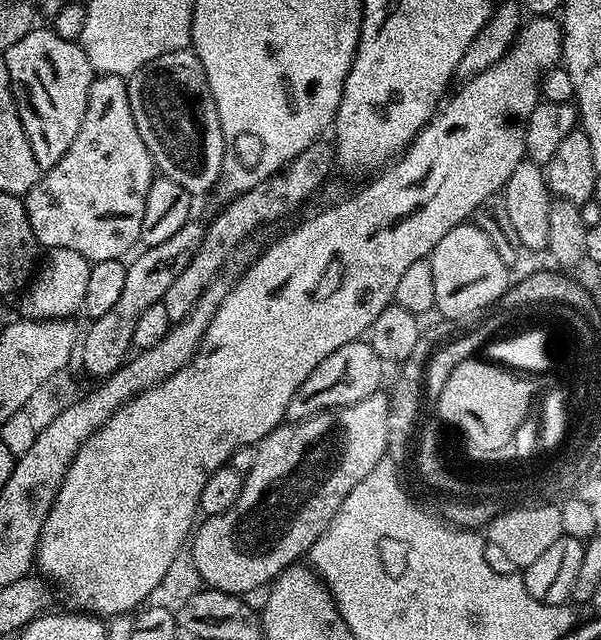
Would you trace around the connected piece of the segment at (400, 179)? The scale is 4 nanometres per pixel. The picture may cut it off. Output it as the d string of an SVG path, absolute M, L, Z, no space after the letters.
M535 17L527 20L519 29L506 54L495 65L488 67L488 71L480 71L480 75L461 82L450 102L448 99L435 112L429 123L415 135L405 153L389 167L383 168L373 178L375 181L371 185L364 186L355 197L350 197L339 205L330 205L327 209L320 210L315 217L308 218L303 225L288 230L279 241L272 242L247 267L246 274L238 282L235 280L231 284L212 323L208 323L208 331L202 336L202 342L194 358L184 367L180 367L180 371L161 381L159 385L146 389L120 406L108 421L82 444L64 475L64 483L48 511L48 519L44 519L36 554L37 568L42 568L43 570L39 570L53 584L55 581L66 592L67 599L74 601L75 610L109 619L129 614L151 600L150 592L161 587L162 580L169 575L170 568L178 557L178 552L181 549L183 552L195 528L194 516L199 516L200 494L204 491L204 483L208 483L208 475L212 475L212 471L227 464L238 448L245 445L257 446L263 437L267 437L276 426L283 424L288 403L292 395L296 395L300 383L304 383L304 379L308 379L308 375L312 375L312 371L316 371L316 367L320 367L320 363L324 363L324 359L328 359L332 351L340 351L344 343L352 343L369 334L372 323L376 323L376 315L380 315L380 311L384 311L384 307L388 307L393 302L398 280L404 275L404 270L412 267L412 263L427 260L436 243L440 243L440 239L444 239L448 231L452 231L457 225L469 222L474 216L476 207L480 207L484 199L488 199L493 193L501 193L506 188L512 171L516 171L516 167L526 157L526 124L532 111L538 106L543 76L559 64L561 55L561 24L554 17Z

